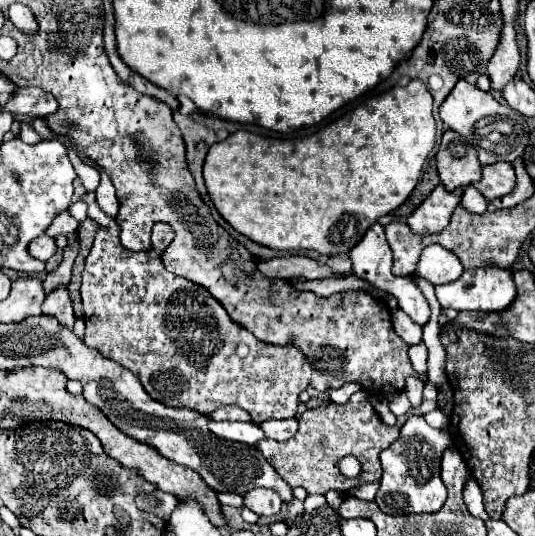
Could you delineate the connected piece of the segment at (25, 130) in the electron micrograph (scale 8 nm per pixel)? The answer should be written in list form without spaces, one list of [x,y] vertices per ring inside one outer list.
[[[22,121],[22,125],[20,125],[20,139],[24,139],[26,143],[38,143],[38,141],[42,141],[40,135],[34,131],[34,127],[28,121]]]

